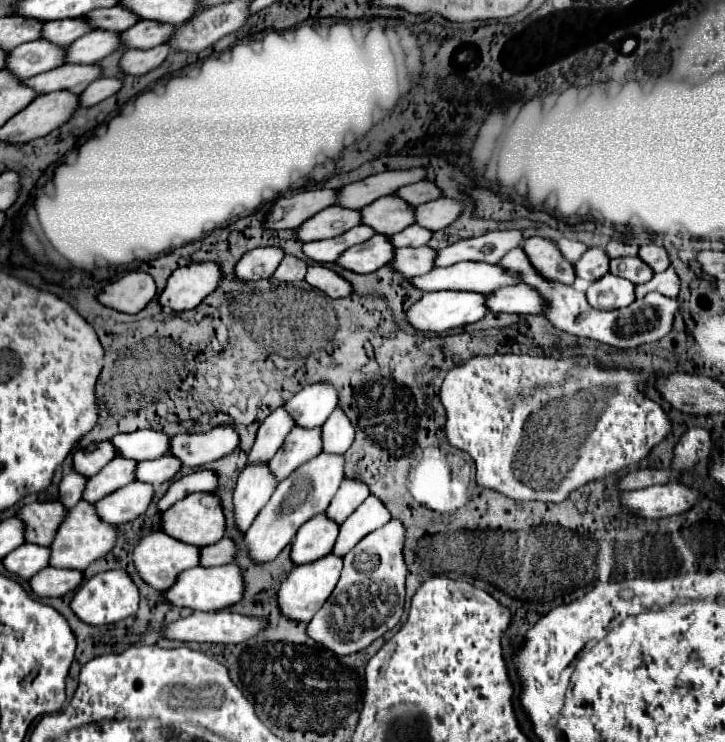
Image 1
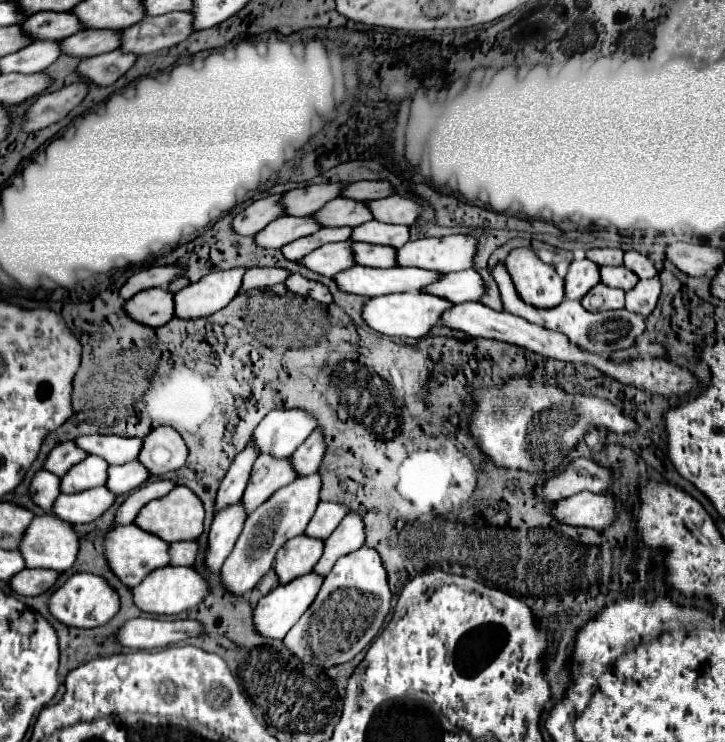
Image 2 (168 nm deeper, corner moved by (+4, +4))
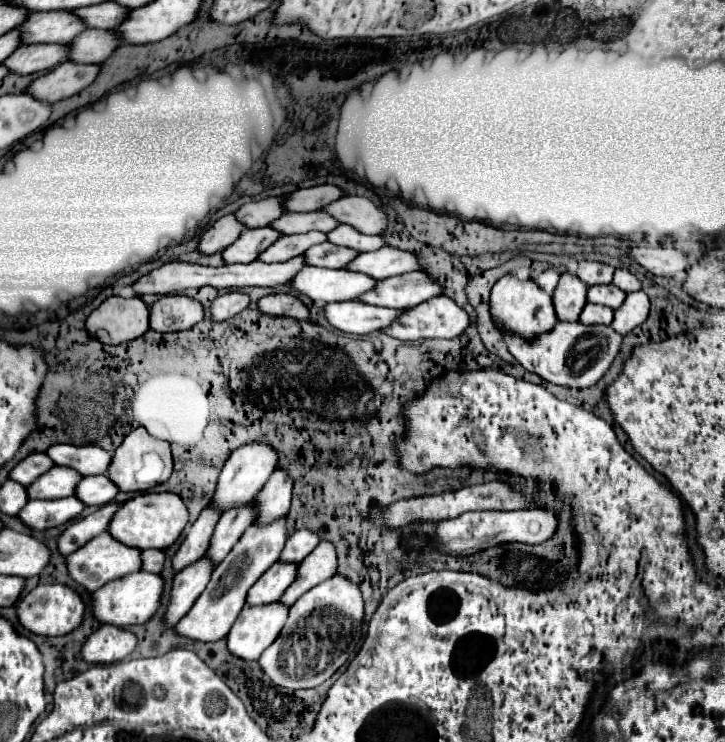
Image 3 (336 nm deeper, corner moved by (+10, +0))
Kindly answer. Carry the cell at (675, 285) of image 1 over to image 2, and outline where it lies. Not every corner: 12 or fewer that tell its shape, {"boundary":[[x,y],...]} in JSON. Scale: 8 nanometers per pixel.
{"boundary":[[659,277],[627,291],[629,313],[647,317],[661,295]]}

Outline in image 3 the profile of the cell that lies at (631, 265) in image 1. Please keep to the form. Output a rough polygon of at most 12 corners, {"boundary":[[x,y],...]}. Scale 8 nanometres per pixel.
{"boundary":[[593,285],[587,301],[617,309],[625,293],[617,285]]}

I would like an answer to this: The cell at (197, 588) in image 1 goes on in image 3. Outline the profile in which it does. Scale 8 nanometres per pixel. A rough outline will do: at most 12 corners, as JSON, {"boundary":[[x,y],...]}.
{"boundary":[[131,573],[93,593],[101,623],[129,627],[161,607],[163,577]]}

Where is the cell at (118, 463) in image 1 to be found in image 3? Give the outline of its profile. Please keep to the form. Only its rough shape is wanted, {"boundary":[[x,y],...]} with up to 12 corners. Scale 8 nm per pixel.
{"boundary":[[53,467],[29,485],[29,499],[71,497],[83,475]]}

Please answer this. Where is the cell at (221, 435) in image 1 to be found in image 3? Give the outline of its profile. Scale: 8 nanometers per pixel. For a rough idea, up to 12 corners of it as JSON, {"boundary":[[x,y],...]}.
{"boundary":[[145,427],[113,455],[109,479],[121,491],[147,491],[173,473],[167,441]]}

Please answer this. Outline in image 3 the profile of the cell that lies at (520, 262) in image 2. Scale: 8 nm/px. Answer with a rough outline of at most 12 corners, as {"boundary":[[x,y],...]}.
{"boundary":[[503,275],[491,291],[497,329],[535,337],[557,321],[533,279]]}

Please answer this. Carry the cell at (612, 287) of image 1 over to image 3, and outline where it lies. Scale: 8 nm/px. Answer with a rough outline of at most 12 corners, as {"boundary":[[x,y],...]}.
{"boundary":[[587,303],[579,317],[585,325],[609,325],[613,309]]}

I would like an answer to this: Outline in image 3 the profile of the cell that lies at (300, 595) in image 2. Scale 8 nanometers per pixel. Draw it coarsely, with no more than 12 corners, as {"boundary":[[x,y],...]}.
{"boundary":[[289,605],[245,607],[227,635],[235,657],[255,661],[279,637]]}

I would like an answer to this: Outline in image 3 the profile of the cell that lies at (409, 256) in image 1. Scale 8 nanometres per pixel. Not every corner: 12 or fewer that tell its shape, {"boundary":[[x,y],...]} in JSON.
{"boundary":[[329,241],[305,251],[307,265],[343,269],[359,253]]}

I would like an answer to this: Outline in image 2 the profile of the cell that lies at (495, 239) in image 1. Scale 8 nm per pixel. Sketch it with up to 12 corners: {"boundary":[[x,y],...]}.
{"boundary":[[417,239],[397,249],[399,267],[463,271],[477,241]]}

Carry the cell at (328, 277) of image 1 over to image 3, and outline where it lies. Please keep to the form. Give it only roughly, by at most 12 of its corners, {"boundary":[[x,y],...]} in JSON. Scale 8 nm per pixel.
{"boundary":[[289,293],[259,299],[269,315],[307,319],[309,307]]}

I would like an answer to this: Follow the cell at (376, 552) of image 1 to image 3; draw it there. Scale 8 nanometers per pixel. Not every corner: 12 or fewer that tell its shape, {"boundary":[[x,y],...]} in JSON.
{"boundary":[[333,575],[289,611],[261,669],[287,689],[327,681],[359,649],[365,601]]}

